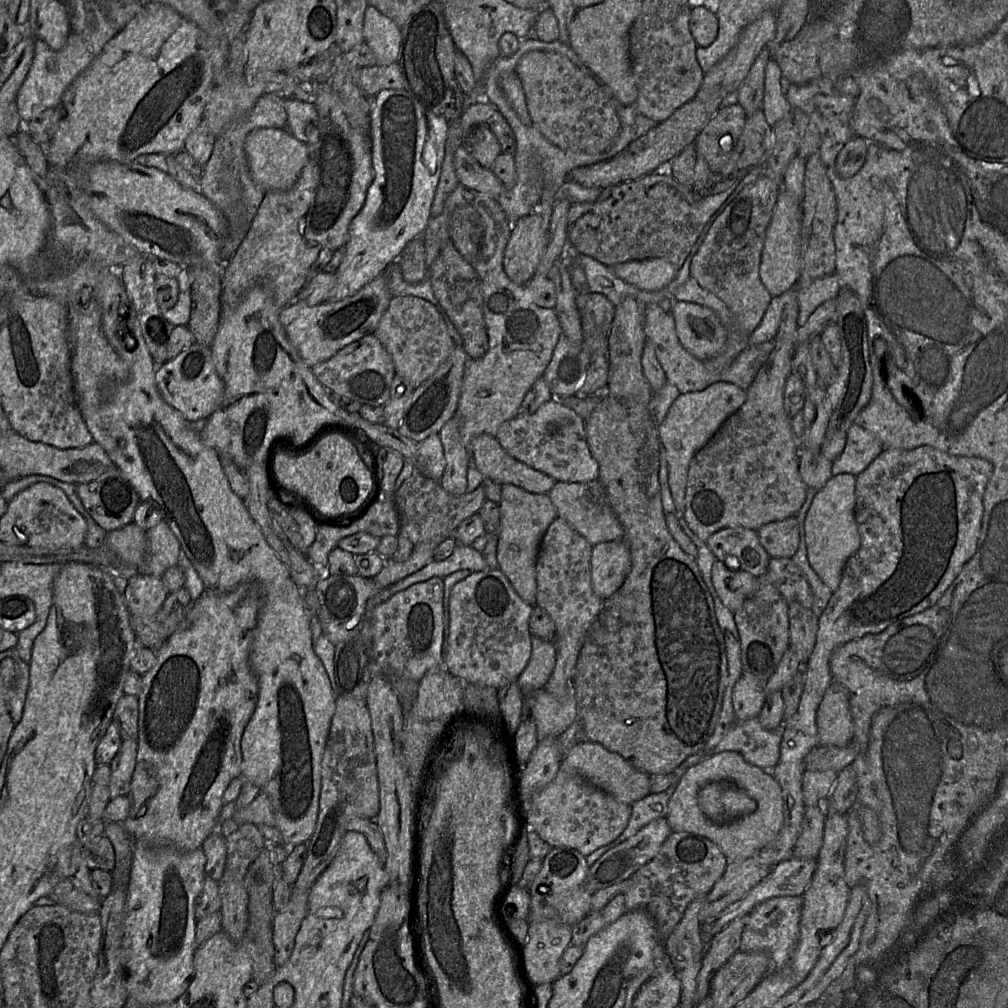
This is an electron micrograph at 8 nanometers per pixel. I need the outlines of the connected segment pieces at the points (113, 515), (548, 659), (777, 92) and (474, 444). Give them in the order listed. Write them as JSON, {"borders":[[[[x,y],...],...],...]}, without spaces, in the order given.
{"borders":[[[[115,465],[93,481],[76,484],[76,492],[87,512],[107,532],[133,522],[136,508],[142,502],[138,493]]],[[[531,636],[531,656],[527,666],[517,679],[523,697],[542,689],[555,668],[555,646]]],[[[773,59],[765,67],[763,113],[767,123],[773,127],[779,120],[792,114],[787,97],[781,87],[782,72]]],[[[489,434],[471,440],[470,465],[499,485],[512,484],[533,494],[548,494],[556,481],[509,455]]]]}

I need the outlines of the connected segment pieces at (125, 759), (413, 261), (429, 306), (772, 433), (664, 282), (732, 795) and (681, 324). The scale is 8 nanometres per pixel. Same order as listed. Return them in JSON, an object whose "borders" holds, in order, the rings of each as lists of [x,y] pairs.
{"borders":[[[[125,739],[110,763],[110,799],[128,795],[136,764],[137,740]]],[[[423,232],[404,247],[396,260],[407,282],[419,282],[427,276],[426,257],[426,244]]],[[[412,295],[392,297],[373,334],[391,356],[396,374],[408,380],[414,389],[435,373],[455,346],[435,305]]],[[[796,295],[786,306],[771,356],[746,390],[745,403],[729,416],[691,460],[683,517],[689,528],[703,541],[720,529],[742,527],[757,531],[763,525],[796,516],[806,499],[807,486],[799,470],[799,440],[795,437],[784,408],[784,390],[792,373],[799,301]]],[[[661,258],[628,261],[612,270],[623,281],[649,292],[665,289],[678,272],[672,263]]],[[[709,782],[698,792],[698,803],[712,822],[724,824],[754,812],[757,803],[743,790],[726,782]]],[[[676,301],[671,313],[681,344],[697,359],[706,360],[722,351],[727,341],[727,330],[713,311]]]]}

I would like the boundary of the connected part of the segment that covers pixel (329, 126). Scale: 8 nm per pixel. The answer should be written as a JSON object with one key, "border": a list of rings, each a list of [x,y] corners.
{"border":[[[329,82],[314,86],[312,103],[318,112],[313,137],[306,144],[308,162],[294,186],[288,190],[265,191],[250,229],[222,272],[222,315],[236,308],[246,292],[256,285],[265,287],[281,307],[289,305],[307,283],[307,275],[322,248],[337,250],[349,238],[352,220],[362,209],[374,179],[370,116],[361,108],[350,107],[332,90]]]}

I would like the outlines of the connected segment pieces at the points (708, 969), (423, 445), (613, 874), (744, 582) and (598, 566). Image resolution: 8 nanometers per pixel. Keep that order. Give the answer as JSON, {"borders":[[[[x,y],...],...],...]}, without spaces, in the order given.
{"borders":[[[[735,919],[711,939],[697,978],[697,999],[710,993],[710,982],[714,972],[739,951],[743,928],[744,919]]],[[[439,433],[430,435],[419,444],[420,456],[415,463],[416,471],[439,482],[446,467],[443,444]]],[[[657,818],[642,827],[635,835],[605,852],[590,868],[584,882],[584,890],[590,894],[630,878],[646,865],[671,835],[667,818]]],[[[716,560],[711,570],[712,582],[723,603],[732,613],[756,590],[757,577],[742,570],[731,570]]],[[[620,539],[593,546],[590,569],[593,592],[602,600],[610,598],[631,570],[631,555],[625,541]]]]}

